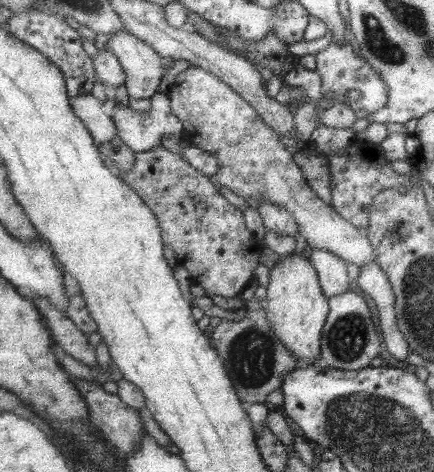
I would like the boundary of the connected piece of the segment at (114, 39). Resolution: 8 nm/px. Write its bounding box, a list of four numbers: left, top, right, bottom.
[104,30,164,99]

